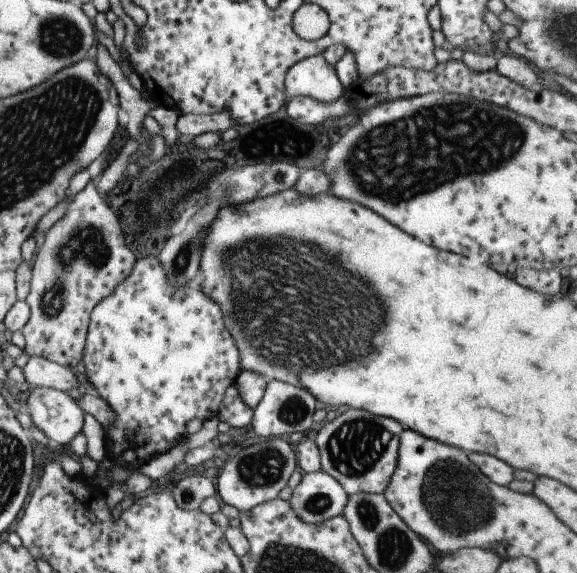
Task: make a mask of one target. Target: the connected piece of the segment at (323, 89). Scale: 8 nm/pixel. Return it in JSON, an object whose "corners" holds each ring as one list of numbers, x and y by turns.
{"corners":[[319,53,292,64,285,71,284,88,287,97,304,96,314,101,329,104,341,96,344,86,339,82,334,68,323,58,322,53]]}

